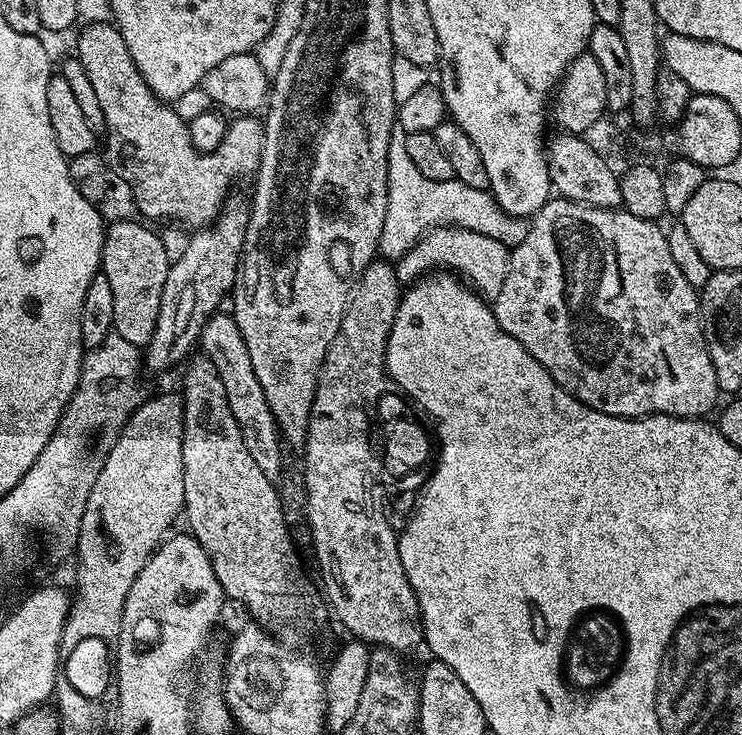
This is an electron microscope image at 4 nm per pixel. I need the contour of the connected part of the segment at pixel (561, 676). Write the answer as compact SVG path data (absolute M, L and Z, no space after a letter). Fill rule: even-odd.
M596 604L596 608L584 608L584 612L568 624L564 644L560 644L560 660L556 660L556 676L576 700L592 700L600 688L616 684L616 676L620 676L624 664L628 664L628 652L632 652L632 639L628 636L624 616Z

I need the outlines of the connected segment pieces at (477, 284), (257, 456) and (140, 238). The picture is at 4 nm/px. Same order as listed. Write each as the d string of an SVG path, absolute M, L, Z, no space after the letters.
M438 227L424 234L405 256L395 261L396 277L401 282L415 282L425 274L437 270L451 270L459 274L479 295L495 298L510 274L509 245L496 241L484 233L476 233L460 227Z
M220 315L209 316L200 331L199 347L203 355L214 364L214 370L218 370L222 386L226 386L226 399L230 402L230 410L234 410L234 418L238 418L242 438L246 438L246 450L250 450L250 455L254 457L254 462L258 462L266 478L273 482L279 481L280 471L284 468L284 452L286 453L280 429L270 410L270 402L266 402L266 390L262 390L262 382L258 382L258 374L254 374L254 362L250 362L250 350L246 350L242 330L238 330L236 319L232 315Z
M116 220L107 225L102 274L110 282L110 291L114 294L112 327L115 335L126 338L131 344L146 346L150 338L154 338L154 326L158 326L158 306L162 306L162 286L166 286L170 255L163 238L151 232L147 223L136 220Z

